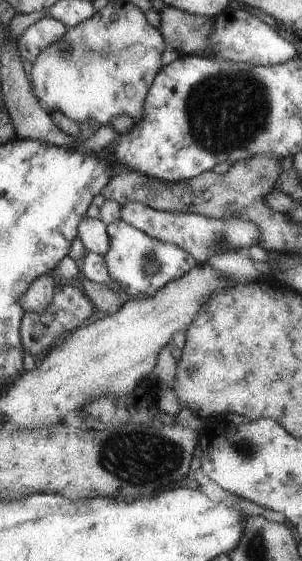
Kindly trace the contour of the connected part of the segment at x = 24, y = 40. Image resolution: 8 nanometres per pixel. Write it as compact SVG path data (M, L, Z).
M48 16L32 23L19 38L18 53L26 66L35 62L35 57L67 33L67 25Z

